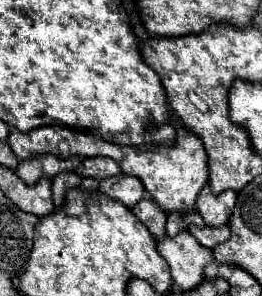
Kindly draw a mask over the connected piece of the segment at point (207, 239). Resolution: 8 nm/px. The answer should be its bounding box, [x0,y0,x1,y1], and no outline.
[189,225,231,249]

